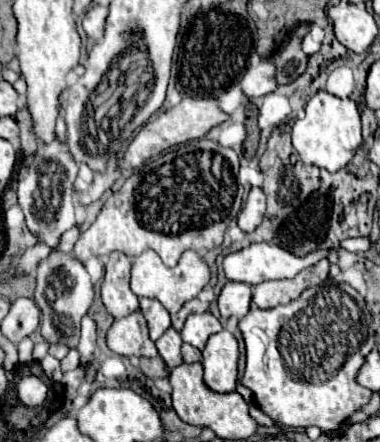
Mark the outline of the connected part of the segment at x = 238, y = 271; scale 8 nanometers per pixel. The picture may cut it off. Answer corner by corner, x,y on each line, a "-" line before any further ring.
252,243
250,247
230,253
224,257
224,275
228,281
238,281
238,283
248,283
248,285
258,285
262,281
270,281
270,279
292,279
294,275
298,275
302,269
315,265
320,259
327,257
329,250
318,249
306,257
296,257
290,251
274,245
274,243

